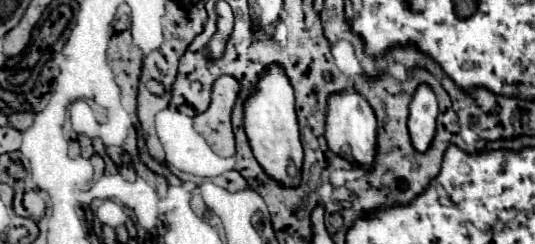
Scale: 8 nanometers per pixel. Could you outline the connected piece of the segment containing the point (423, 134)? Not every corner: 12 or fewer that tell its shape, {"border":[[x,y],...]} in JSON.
{"border":[[420,83],[412,95],[408,131],[418,151],[436,133],[436,95]]}

